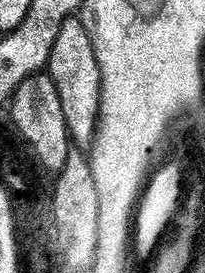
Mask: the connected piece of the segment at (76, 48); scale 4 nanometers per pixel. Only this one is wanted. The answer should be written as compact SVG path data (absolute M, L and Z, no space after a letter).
M73 16L62 24L62 32L58 32L58 40L54 44L54 52L50 56L46 70L52 75L58 94L62 96L62 110L66 112L71 141L77 147L88 148L95 139L100 122L102 72L96 55L93 31L85 23L84 27L80 20L79 17Z

